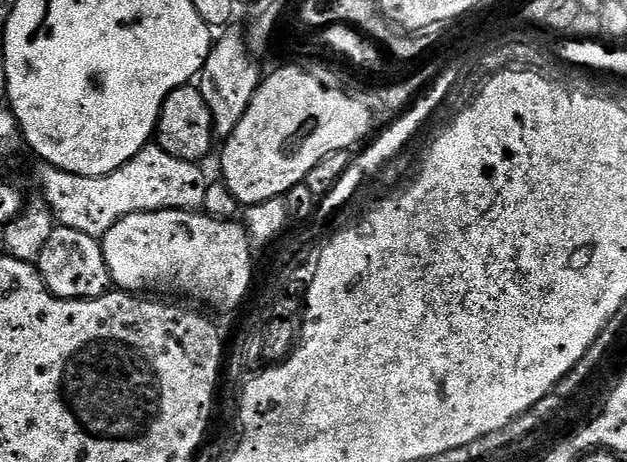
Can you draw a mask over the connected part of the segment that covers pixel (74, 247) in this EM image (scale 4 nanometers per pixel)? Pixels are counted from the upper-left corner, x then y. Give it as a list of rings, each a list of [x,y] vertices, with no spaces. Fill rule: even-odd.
[[[67,226],[54,228],[36,265],[44,284],[58,298],[99,298],[111,293],[112,283],[101,241],[84,236],[84,232],[76,232]]]

